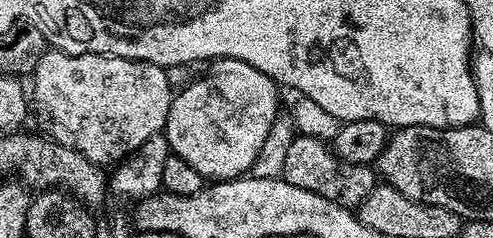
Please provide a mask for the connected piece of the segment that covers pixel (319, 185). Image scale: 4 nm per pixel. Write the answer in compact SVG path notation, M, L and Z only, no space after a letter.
M303 134L296 136L293 144L289 144L289 152L285 155L285 168L281 176L297 188L317 192L317 196L325 196L325 200L333 200L333 204L341 204L348 208L359 207L377 184L377 174L371 166L349 164L341 160L326 141Z

